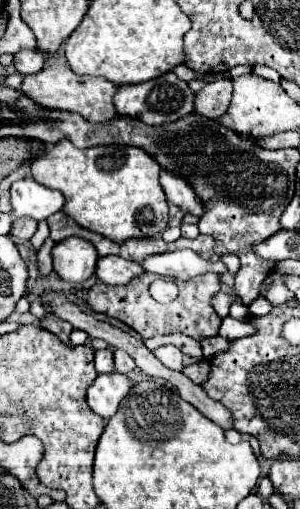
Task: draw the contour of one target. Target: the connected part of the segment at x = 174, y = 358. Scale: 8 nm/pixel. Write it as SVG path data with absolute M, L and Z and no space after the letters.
M165 345L165 347L159 347L153 351L155 357L169 369L173 371L183 371L183 361L181 361L181 351L173 345Z

